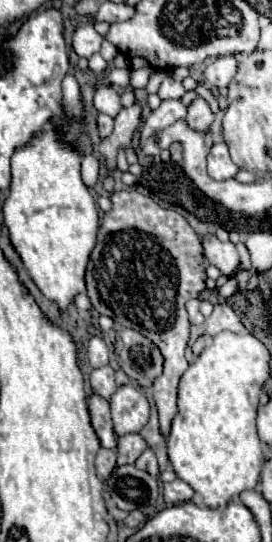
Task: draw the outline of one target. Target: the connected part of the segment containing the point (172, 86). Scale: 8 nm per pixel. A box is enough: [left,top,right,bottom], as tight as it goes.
[158,77,186,99]

